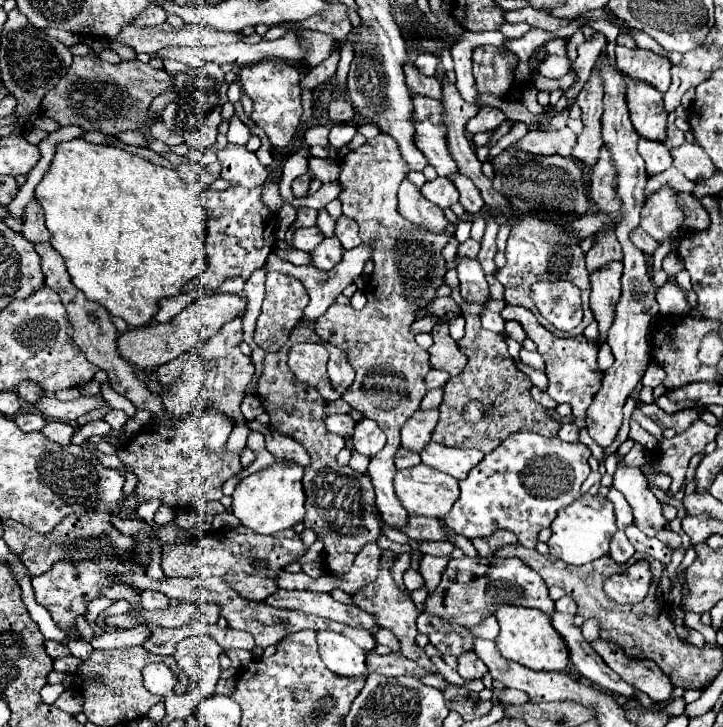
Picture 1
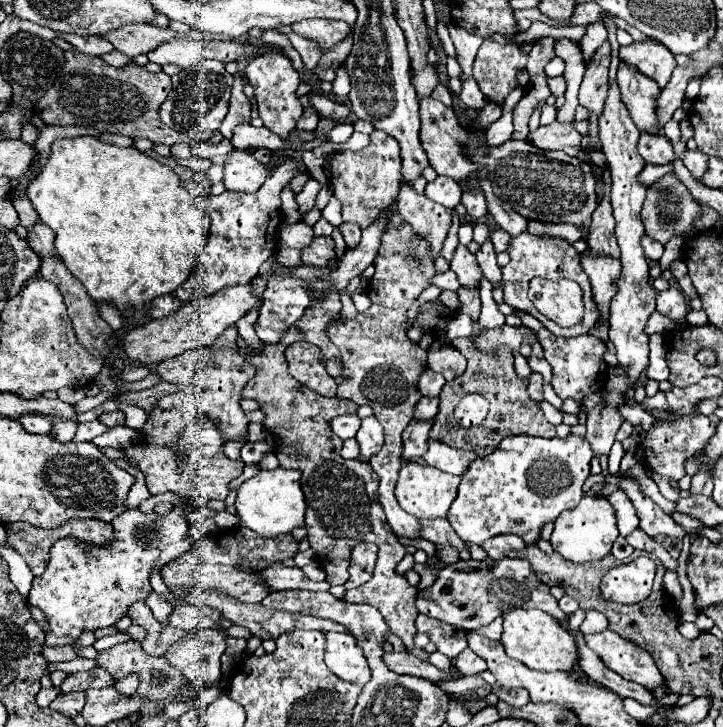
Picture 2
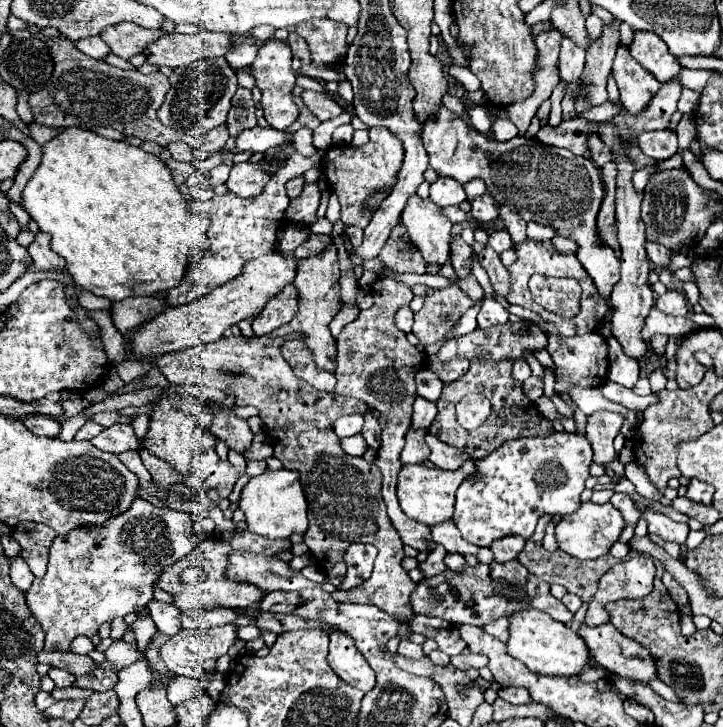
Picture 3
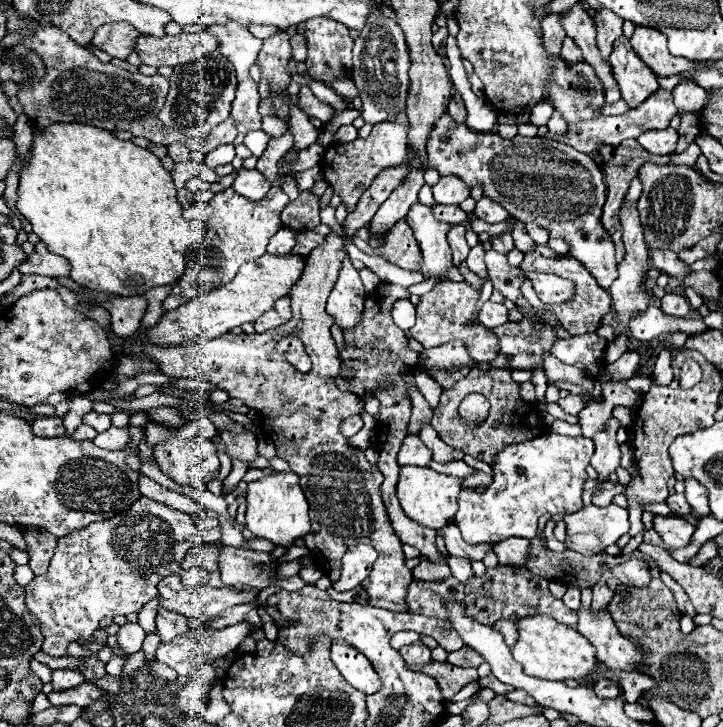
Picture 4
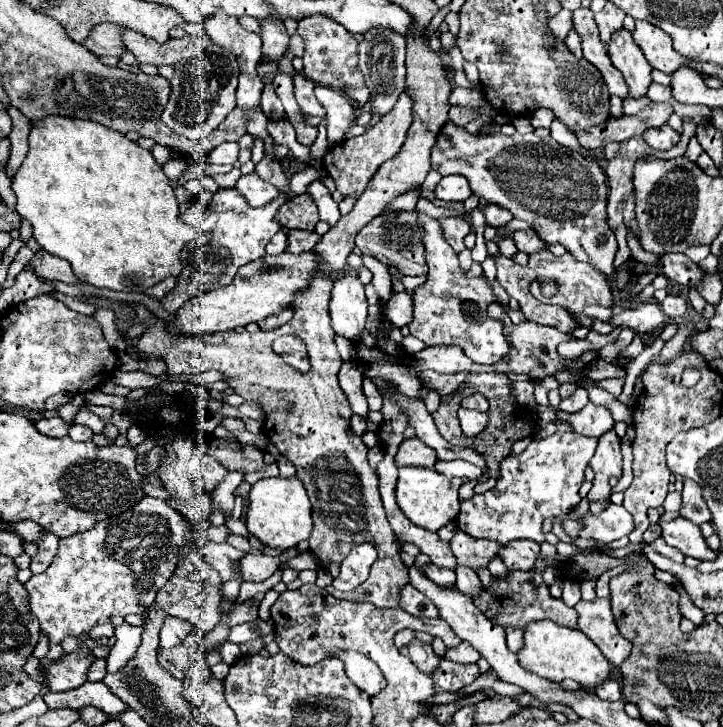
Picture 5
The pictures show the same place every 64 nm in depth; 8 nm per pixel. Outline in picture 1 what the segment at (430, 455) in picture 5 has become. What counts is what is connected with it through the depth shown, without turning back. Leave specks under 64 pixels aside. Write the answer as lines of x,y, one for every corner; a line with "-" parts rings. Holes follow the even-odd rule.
438,410
414,412
412,420
402,428
402,446
410,452
422,452
424,444
430,442
430,434
438,422

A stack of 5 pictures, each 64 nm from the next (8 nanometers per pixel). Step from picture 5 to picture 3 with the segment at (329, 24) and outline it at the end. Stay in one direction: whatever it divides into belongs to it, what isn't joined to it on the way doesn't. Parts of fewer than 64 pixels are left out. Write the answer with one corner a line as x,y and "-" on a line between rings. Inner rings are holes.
314,18
296,26
296,34
308,42
312,66
318,68
334,68
344,62
350,48
346,32
348,26
328,18

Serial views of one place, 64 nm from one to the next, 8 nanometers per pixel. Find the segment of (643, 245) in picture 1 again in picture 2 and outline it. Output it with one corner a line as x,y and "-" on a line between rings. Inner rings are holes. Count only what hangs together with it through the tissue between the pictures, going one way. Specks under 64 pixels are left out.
644,236
642,246
644,246
644,252
646,252
646,258
652,260
652,264
656,264
662,258
662,254
664,254
664,246
656,244
656,240
652,240
650,236

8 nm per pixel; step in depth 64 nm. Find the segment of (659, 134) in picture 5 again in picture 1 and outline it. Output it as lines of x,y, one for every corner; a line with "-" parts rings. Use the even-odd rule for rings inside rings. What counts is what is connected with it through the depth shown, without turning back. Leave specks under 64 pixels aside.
640,138
638,154
646,162
646,174
648,176
660,174
660,172
664,172
664,170
668,170
672,166
672,156
670,156
670,150
668,150
666,142

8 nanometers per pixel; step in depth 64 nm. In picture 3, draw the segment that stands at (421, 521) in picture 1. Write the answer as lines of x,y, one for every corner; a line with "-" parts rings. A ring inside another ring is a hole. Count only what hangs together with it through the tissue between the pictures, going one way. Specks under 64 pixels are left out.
448,520
444,524
438,524
436,528
432,528
432,540
438,542
438,544
442,544
450,554
456,552
456,554
462,554
462,556
466,556
466,554
474,554
476,556
480,552
480,546
468,544
460,536
460,532
458,532
458,528
456,528
456,524
452,520

